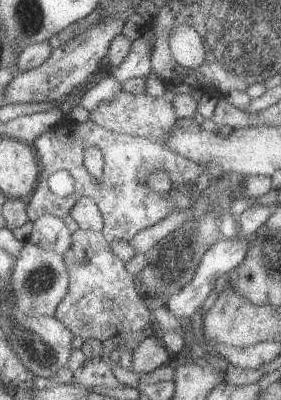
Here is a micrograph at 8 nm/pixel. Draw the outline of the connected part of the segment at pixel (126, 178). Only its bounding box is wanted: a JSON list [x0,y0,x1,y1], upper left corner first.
[28,120,217,242]

